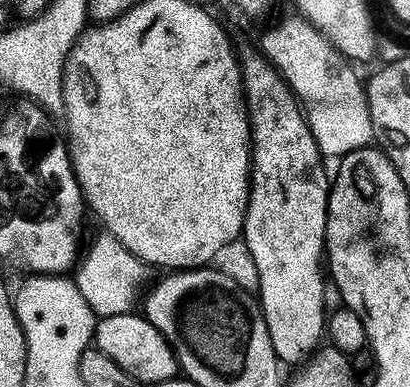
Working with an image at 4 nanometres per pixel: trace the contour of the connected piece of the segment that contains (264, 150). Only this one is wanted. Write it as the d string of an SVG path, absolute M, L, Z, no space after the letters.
M262 53L243 54L241 58L241 69L243 71L243 89L247 95L247 110L251 116L251 142L252 170L251 170L251 199L247 202L247 219L243 222L243 233L241 242L247 245L247 254L251 257L251 262L255 265L255 274L259 277L259 290L257 297L260 306L263 307L263 319L269 328L271 343L275 349L280 363L287 362L302 363L320 345L319 337L325 334L325 310L323 314L323 278L325 282L325 247L327 244L327 201L331 195L331 182L329 181L329 170L323 167L325 156L319 151L317 140L307 123L307 115L295 93L291 91L287 81L279 75L278 70L263 57Z

